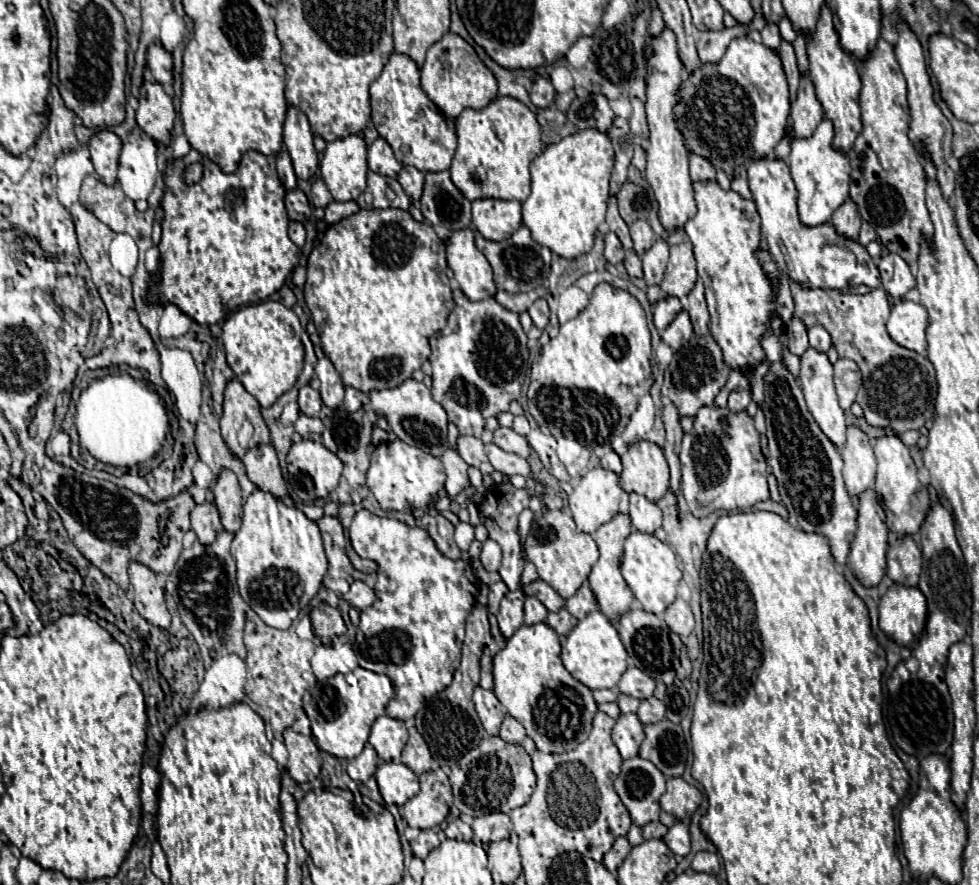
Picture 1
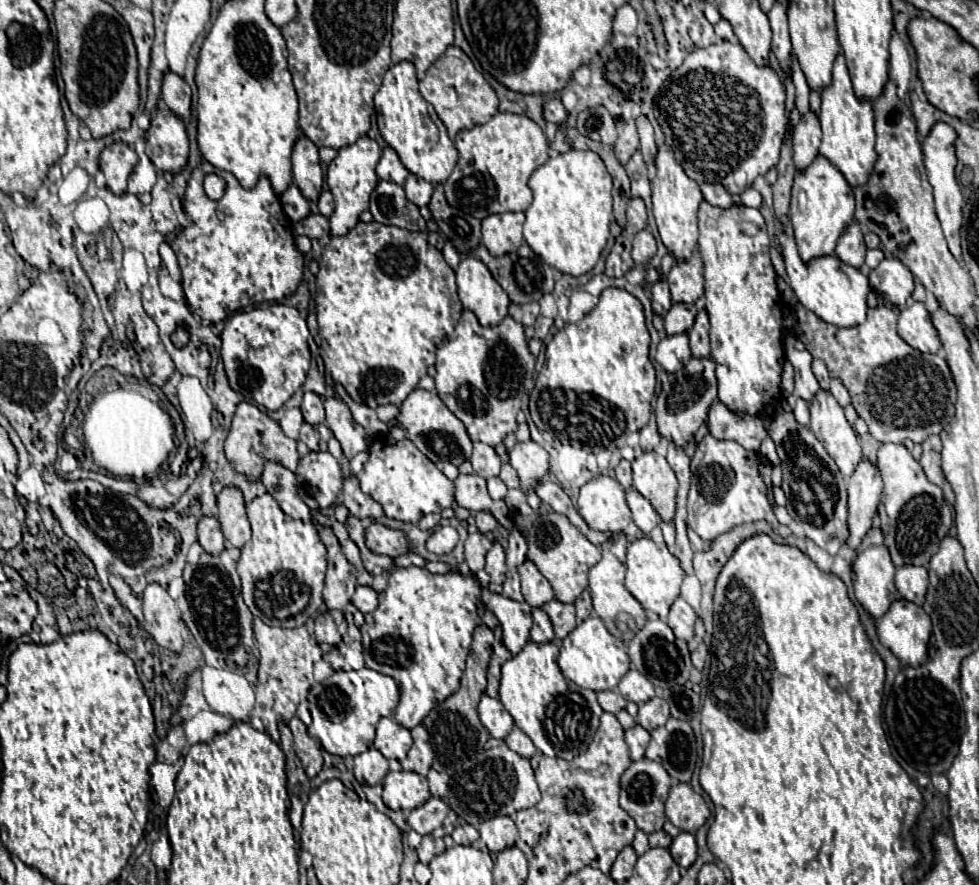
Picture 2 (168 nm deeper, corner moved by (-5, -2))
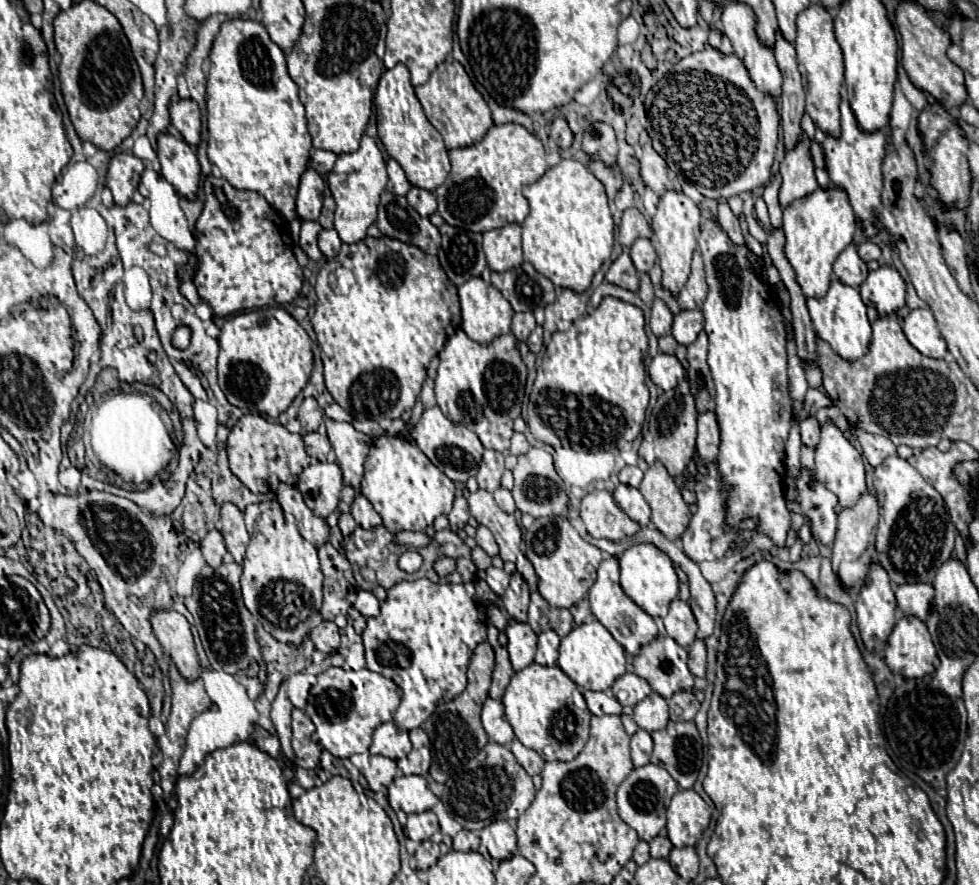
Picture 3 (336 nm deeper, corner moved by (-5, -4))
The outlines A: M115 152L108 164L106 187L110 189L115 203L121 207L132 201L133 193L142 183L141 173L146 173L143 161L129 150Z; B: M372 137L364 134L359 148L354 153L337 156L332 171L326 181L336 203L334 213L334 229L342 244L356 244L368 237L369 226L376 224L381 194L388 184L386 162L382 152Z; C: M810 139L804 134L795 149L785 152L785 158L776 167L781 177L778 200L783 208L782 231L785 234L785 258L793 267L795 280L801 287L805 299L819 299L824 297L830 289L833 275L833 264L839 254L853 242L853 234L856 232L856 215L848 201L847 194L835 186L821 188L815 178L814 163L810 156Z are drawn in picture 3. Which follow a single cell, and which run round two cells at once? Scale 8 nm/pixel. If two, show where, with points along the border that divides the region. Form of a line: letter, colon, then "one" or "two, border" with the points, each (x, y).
A: one
B: one
C: two, border (819, 187), (806, 196), (797, 198), (783, 208)

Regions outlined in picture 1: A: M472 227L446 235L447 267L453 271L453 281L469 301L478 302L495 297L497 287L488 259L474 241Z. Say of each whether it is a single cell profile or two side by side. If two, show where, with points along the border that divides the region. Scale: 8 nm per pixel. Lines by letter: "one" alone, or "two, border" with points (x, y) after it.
A: one

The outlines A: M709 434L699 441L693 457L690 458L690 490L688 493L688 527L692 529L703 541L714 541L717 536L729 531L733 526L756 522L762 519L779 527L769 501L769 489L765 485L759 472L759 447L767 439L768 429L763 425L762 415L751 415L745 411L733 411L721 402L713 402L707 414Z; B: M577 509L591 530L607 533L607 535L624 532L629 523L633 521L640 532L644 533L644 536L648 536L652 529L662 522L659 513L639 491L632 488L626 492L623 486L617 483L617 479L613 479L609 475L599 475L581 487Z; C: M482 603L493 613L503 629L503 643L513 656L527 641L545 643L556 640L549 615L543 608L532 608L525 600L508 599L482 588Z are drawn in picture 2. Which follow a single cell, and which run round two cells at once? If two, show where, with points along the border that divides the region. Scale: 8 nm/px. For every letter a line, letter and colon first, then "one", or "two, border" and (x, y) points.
A: two, border (709, 433), (718, 438), (736, 440), (749, 450), (758, 452)
B: two, border (626, 492), (625, 500), (632, 520)
C: two, border (532, 608), (532, 625), (529, 629), (530, 639)

